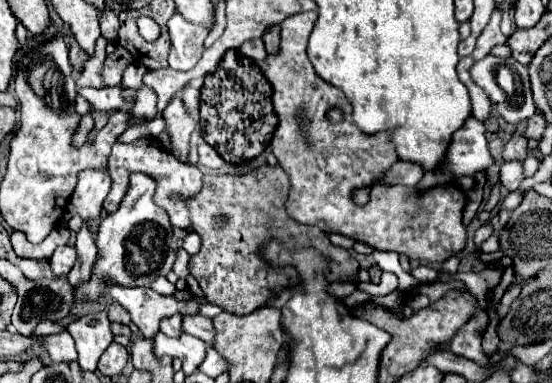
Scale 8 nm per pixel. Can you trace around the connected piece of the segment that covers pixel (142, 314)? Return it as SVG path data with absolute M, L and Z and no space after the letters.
M107 287L105 293L127 309L131 321L139 327L145 339L153 339L159 329L159 319L181 313L181 315L197 315L197 301L179 303L175 297L167 297L157 293L151 287Z

